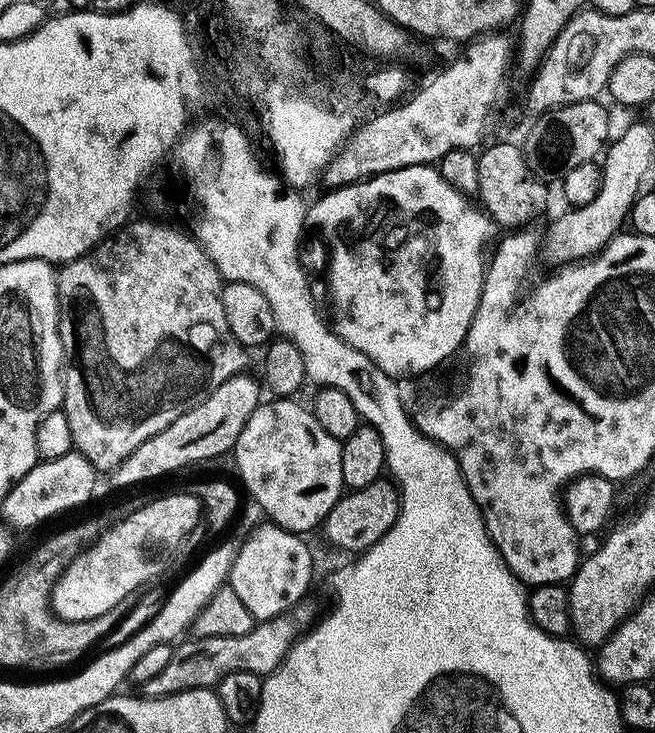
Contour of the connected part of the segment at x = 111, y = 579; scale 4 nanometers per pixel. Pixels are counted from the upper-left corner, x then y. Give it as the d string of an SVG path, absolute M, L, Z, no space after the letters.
M195 494L188 496L164 496L161 500L148 502L132 517L126 518L116 527L110 529L93 544L88 551L80 553L69 563L68 569L55 581L50 593L50 608L59 619L74 622L90 622L94 618L102 618L102 614L110 614L114 606L123 604L126 598L136 596L143 584L148 584L164 568L164 559L202 524L202 501Z

